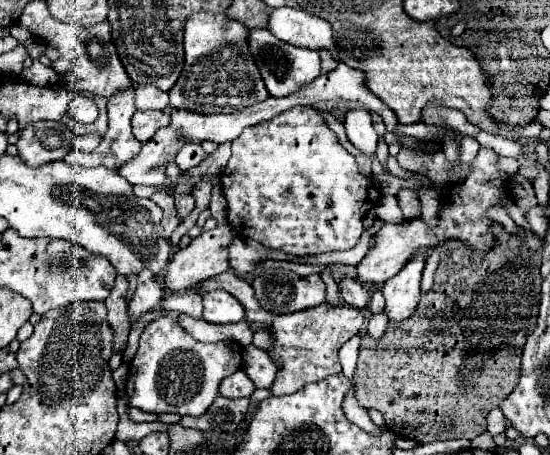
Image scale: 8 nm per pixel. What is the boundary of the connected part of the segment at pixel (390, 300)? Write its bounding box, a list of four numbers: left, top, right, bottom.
[382,254,426,322]

